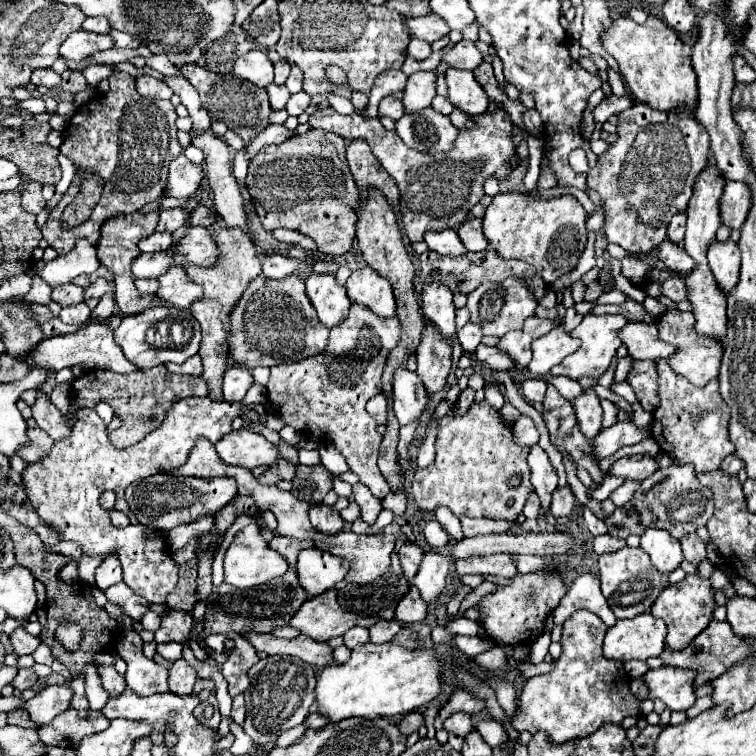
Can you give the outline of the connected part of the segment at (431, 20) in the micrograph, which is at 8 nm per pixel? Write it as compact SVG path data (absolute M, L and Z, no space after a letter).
M428 14L422 18L408 18L408 28L412 30L414 38L426 40L426 42L436 42L442 36L448 36L450 28L448 24L444 24L444 20L436 14Z

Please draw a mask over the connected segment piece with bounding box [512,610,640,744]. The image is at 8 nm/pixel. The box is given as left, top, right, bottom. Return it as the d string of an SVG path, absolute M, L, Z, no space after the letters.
M578 610L564 622L562 654L552 672L530 678L516 704L520 712L512 718L518 732L548 732L552 742L562 744L594 734L602 724L622 724L626 716L640 716L640 700L630 692L630 676L618 660L606 660L602 640L608 626L590 610Z

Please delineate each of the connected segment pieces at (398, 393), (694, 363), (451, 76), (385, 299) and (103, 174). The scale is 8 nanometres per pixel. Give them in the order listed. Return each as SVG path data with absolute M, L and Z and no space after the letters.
M400 368L394 374L392 398L394 398L394 412L400 426L418 420L428 404L428 392L424 388L424 382L416 372L408 372L406 368Z
M668 310L664 316L658 318L656 326L660 332L660 338L668 344L678 348L678 354L668 360L672 370L676 370L680 376L688 378L694 386L706 386L710 380L718 378L720 374L720 362L722 362L722 342L714 340L712 336L700 336L694 330L694 314L692 312L680 312L680 310Z
M450 68L446 72L448 100L466 114L480 114L488 108L488 96L470 70Z
M370 266L354 270L346 282L346 290L352 302L360 302L380 316L396 316L396 300L390 282Z
M114 72L110 76L108 94L100 94L100 98L90 100L88 106L78 108L78 112L70 118L60 152L74 162L78 174L86 174L90 170L96 172L104 182L104 190L90 220L76 226L74 232L70 232L70 228L62 228L60 224L60 216L68 204L68 192L62 196L62 200L50 214L48 224L42 228L44 238L58 254L72 250L72 244L78 238L88 238L92 240L92 244L98 242L100 224L104 224L112 216L136 212L148 200L156 200L156 196L164 192L168 164L182 152L182 146L176 138L174 122L176 110L172 102L144 100L134 88L134 76L126 72Z

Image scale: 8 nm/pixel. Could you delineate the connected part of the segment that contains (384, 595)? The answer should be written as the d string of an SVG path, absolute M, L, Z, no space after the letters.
M394 552L392 554L392 566L374 584L358 586L358 584L350 584L350 582L342 580L340 584L336 584L336 588L332 588L332 592L324 592L324 596L306 600L300 606L300 610L296 612L296 616L290 620L290 626L296 628L300 634L306 634L312 640L320 640L320 642L326 642L334 636L342 636L352 626L370 628L378 620L392 620L394 618L394 610L410 586L412 586L410 580L406 576L402 576L400 558Z

